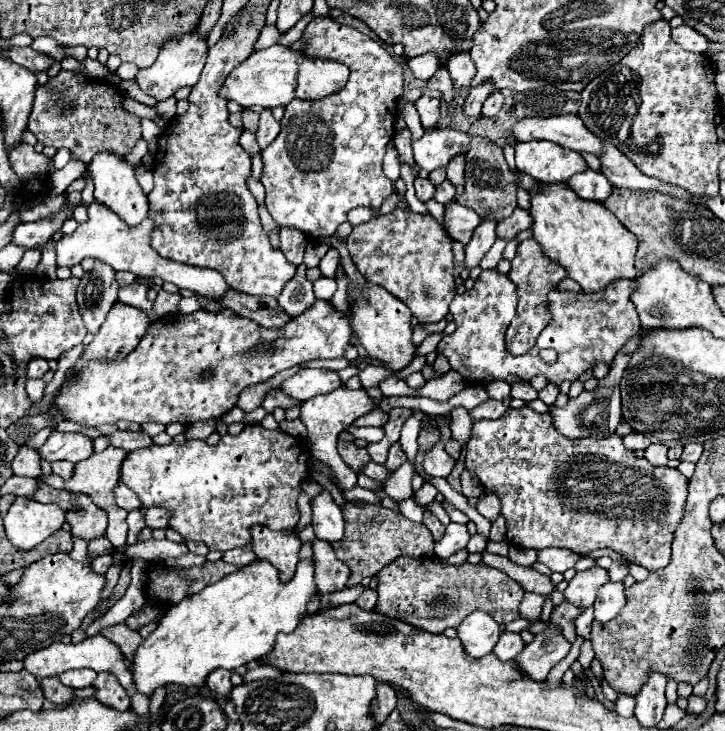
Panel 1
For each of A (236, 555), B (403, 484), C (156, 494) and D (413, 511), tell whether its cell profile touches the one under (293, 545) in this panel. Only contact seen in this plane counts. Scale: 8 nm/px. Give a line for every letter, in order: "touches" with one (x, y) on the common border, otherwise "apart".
A: touches (253, 550)
B: apart
C: touches (267, 528)
D: apart

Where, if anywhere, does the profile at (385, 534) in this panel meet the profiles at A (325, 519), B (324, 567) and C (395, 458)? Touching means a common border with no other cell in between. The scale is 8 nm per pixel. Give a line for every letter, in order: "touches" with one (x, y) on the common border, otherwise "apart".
A: touches (343, 529)
B: touches (343, 562)
C: apart

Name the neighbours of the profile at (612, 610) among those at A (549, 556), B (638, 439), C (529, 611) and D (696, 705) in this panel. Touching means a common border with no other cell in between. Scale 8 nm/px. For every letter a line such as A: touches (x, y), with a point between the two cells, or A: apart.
A: apart
B: apart
C: apart
D: apart

